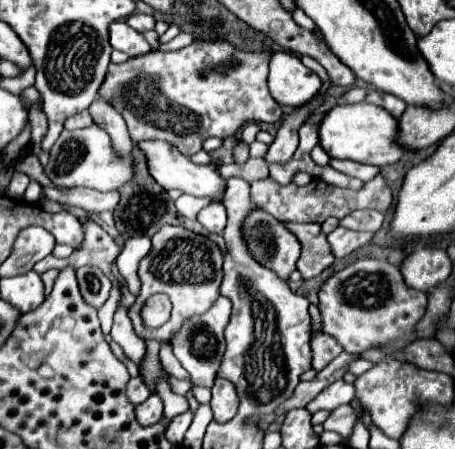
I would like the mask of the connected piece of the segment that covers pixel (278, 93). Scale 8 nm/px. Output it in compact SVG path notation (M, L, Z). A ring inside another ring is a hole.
M275 51L269 61L269 91L279 105L299 107L321 89L321 79L295 53Z

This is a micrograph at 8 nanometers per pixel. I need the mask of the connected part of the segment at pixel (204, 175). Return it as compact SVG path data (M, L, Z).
M139 141L137 147L145 153L147 165L149 165L149 173L153 175L153 179L163 187L163 189L179 189L181 193L189 193L195 197L215 197L217 201L221 201L223 191L225 191L225 179L221 179L221 175L217 173L217 165L195 165L189 161L189 157L181 155L179 149L175 149L173 145L169 145L167 141Z

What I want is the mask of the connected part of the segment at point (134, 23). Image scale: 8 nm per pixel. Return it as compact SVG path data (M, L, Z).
M131 13L125 23L129 27L133 27L135 31L147 31L147 29L153 29L155 27L155 17L153 15L145 15L145 13Z

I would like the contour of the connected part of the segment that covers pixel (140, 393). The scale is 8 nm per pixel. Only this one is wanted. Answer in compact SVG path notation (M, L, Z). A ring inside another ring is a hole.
M137 377L137 379L131 379L131 381L127 383L125 395L127 395L129 403L133 403L133 405L139 405L141 401L145 401L145 399L151 395L151 391L145 387L143 379L141 379L141 377Z

